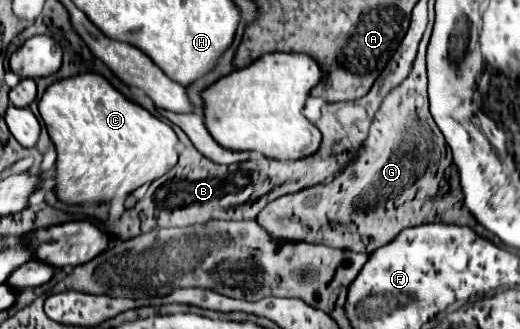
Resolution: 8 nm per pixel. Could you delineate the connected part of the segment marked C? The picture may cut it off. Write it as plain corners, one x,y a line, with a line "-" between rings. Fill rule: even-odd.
81,73
53,83
39,101
39,113
57,151
55,193
67,205
127,197
177,163
177,135
173,129
125,99
101,75

